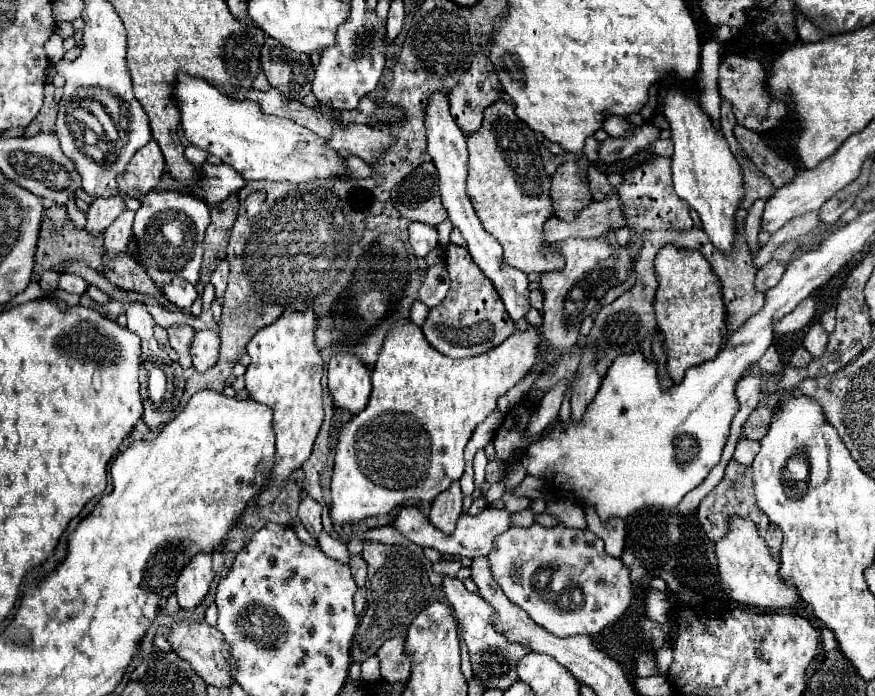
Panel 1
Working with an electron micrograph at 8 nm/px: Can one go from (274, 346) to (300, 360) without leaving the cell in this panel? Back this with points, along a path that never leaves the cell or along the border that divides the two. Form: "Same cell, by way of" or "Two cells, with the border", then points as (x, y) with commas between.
Same cell, by way of (282, 346)

